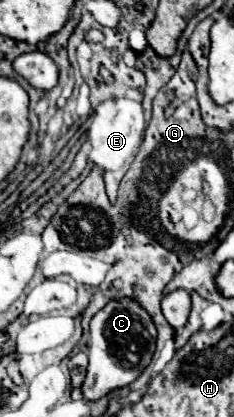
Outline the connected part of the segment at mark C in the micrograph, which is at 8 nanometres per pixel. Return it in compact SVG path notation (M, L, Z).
M133 299L109 301L101 311L97 311L89 323L89 365L87 377L81 385L83 399L97 401L111 391L133 383L141 375L139 367L147 367L151 363L155 337L157 329L149 313Z

